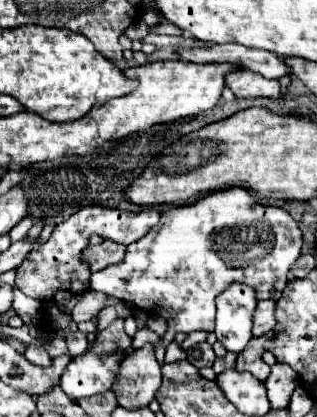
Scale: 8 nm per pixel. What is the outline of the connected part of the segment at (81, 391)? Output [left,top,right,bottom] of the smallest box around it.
[61,352,123,400]

